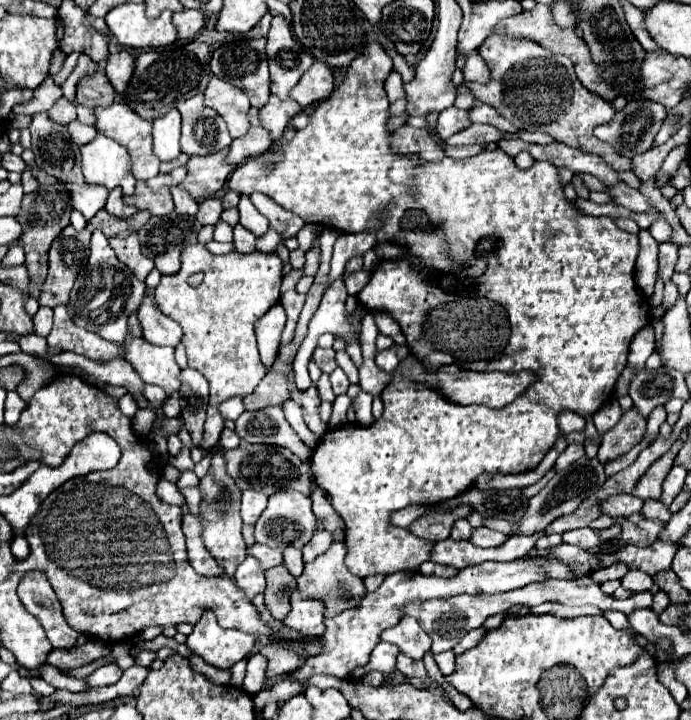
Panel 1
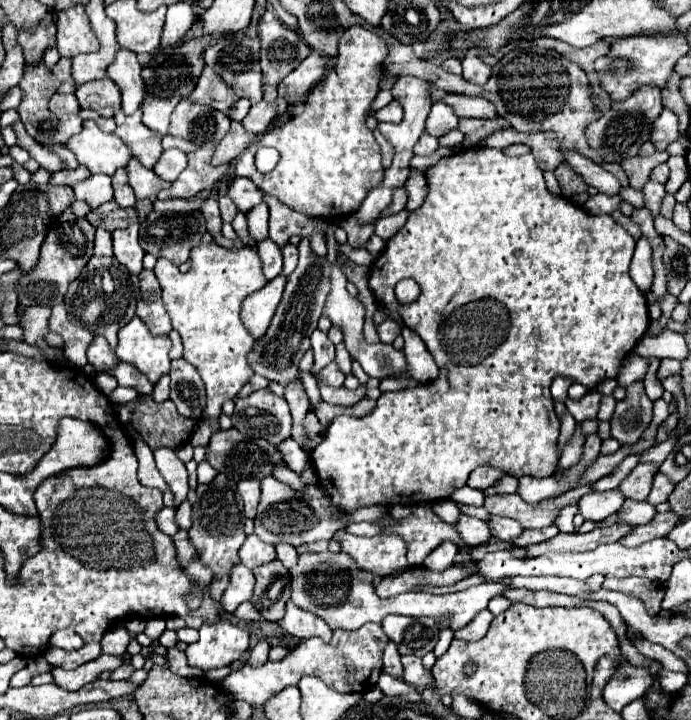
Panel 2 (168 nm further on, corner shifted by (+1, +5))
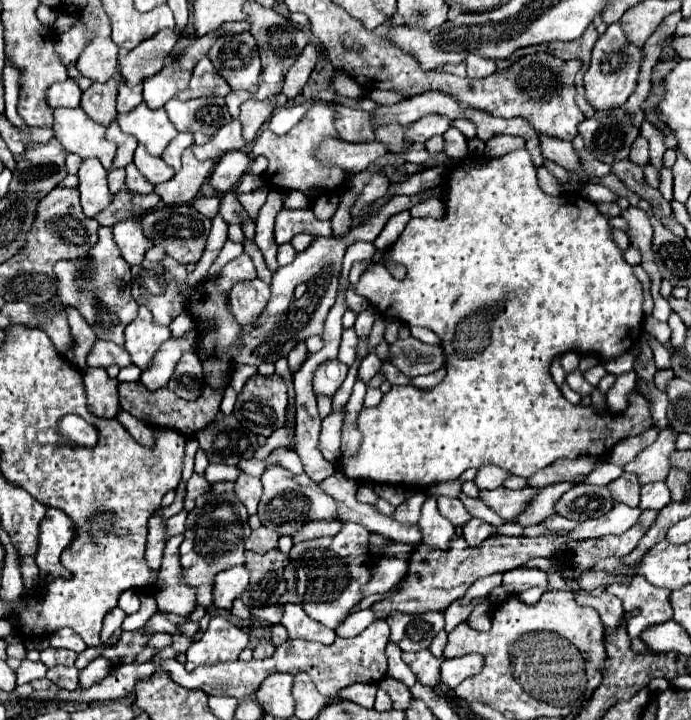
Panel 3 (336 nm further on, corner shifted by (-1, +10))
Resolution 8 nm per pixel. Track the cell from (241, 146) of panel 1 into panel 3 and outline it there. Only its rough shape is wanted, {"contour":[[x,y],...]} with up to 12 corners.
{"contour":[[238,119],[224,125],[206,145],[192,145],[196,159],[220,159],[244,149]]}

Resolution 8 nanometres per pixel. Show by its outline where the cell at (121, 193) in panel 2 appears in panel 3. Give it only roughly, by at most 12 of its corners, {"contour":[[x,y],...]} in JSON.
{"contour":[[134,163],[126,167],[126,189],[152,193],[154,185],[142,177]]}

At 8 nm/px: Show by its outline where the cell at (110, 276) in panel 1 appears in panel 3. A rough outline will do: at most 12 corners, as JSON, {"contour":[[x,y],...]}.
{"contour":[[100,227],[84,265],[58,261],[56,295],[124,347],[130,265]]}

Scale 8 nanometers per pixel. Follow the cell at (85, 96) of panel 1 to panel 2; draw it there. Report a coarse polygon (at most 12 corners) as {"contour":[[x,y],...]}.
{"contour":[[108,78],[78,86],[82,108],[112,116],[120,90]]}

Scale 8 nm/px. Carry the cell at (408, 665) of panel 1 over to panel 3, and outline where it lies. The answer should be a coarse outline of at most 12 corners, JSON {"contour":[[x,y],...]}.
{"contour":[[428,649],[404,653],[402,659],[422,685],[440,683],[442,657]]}

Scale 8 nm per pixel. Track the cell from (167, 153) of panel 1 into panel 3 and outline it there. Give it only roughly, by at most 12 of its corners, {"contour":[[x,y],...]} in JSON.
{"contour":[[174,59],[144,81],[150,109],[164,107],[188,87],[192,71]]}

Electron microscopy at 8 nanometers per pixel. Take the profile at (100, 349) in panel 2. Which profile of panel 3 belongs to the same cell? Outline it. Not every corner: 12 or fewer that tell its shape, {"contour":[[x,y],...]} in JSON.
{"contour":[[62,305],[72,329],[66,359],[86,367],[96,335],[76,309]]}

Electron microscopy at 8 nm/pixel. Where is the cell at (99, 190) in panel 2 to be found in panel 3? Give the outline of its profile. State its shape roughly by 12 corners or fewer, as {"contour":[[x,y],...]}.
{"contour":[[114,169],[108,175],[112,193],[124,189],[124,169]]}

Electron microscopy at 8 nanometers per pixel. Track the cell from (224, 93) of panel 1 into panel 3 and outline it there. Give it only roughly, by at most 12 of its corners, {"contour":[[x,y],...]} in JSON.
{"contour":[[204,57],[190,85],[176,93],[188,101],[204,95],[226,95],[228,83]]}

